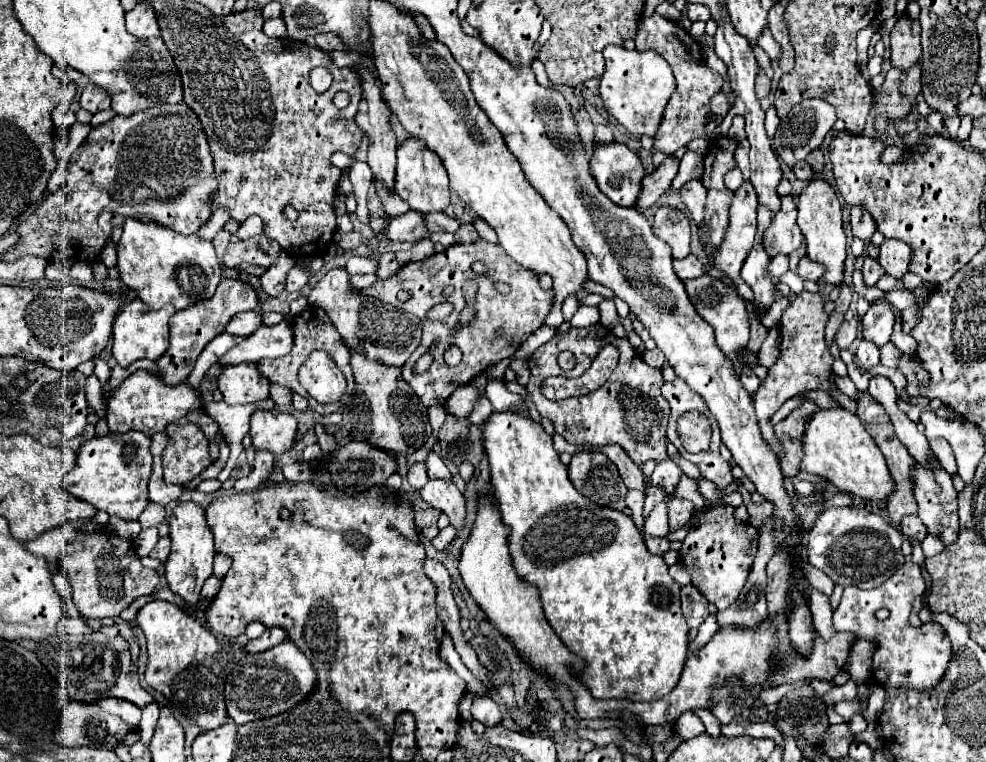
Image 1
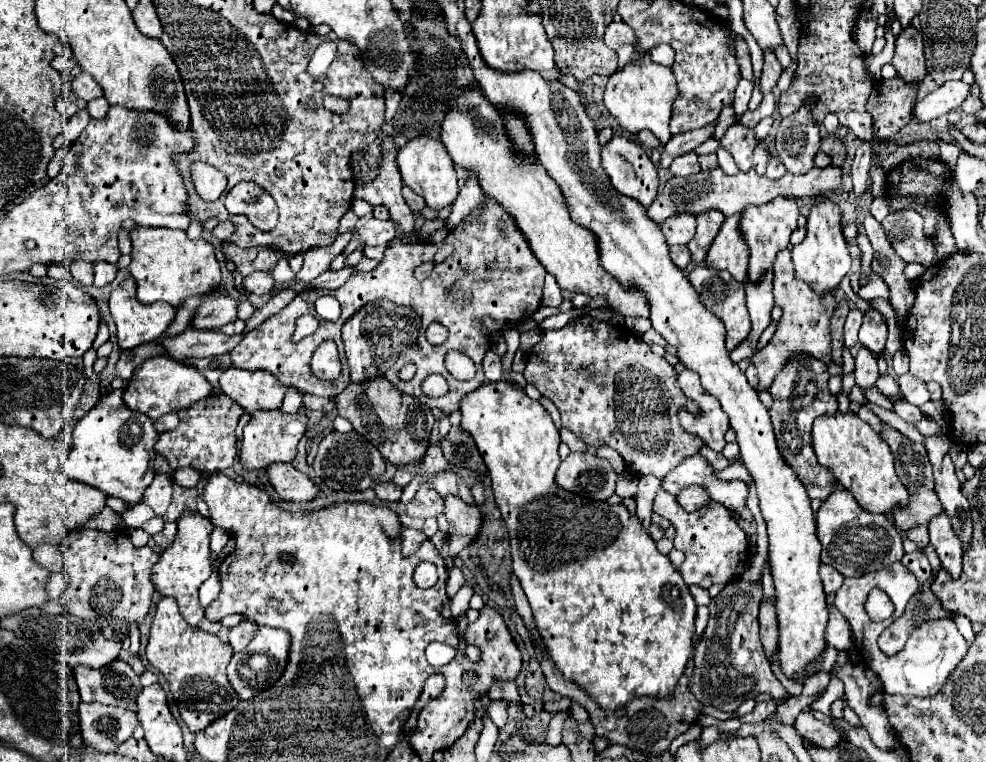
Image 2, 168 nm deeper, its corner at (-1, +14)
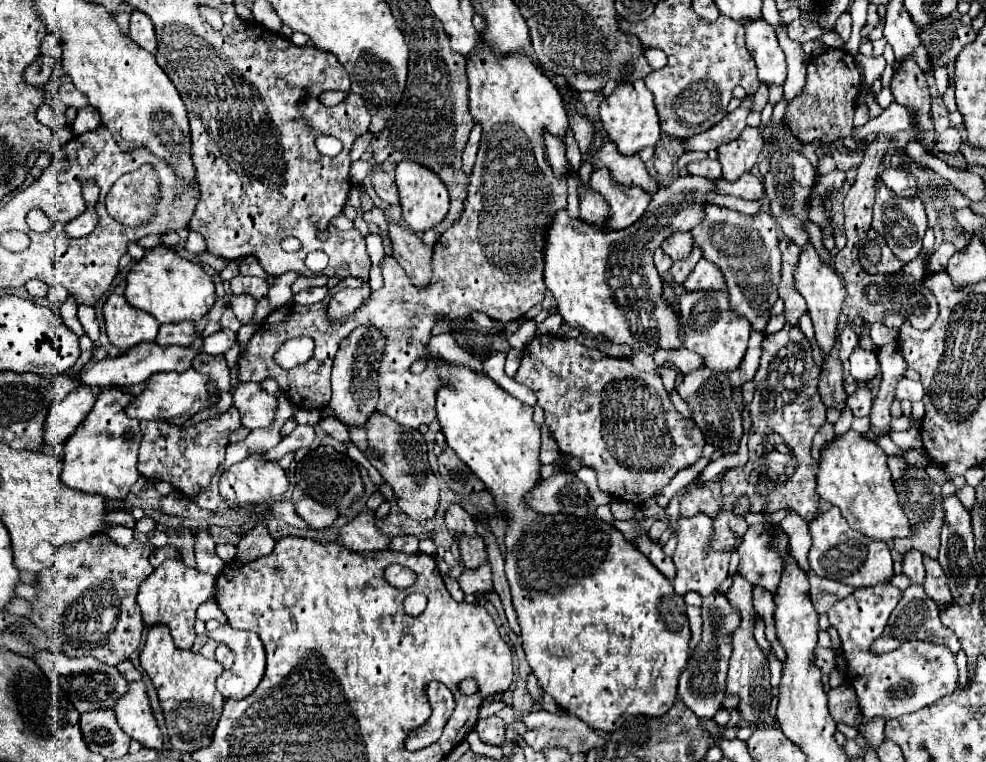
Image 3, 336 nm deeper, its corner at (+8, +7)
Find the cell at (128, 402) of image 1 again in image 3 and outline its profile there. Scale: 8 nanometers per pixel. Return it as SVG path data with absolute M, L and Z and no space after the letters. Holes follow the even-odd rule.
M189 369L185 373L155 373L145 381L147 387L143 389L141 395L133 397L133 403L127 405L125 413L139 421L153 419L153 421L169 421L169 423L183 425L197 411L209 405L211 393L207 391L207 383L209 379L195 369Z

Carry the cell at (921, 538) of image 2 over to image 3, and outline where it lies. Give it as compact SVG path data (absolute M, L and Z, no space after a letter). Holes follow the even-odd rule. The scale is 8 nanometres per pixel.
M911 549L907 555L903 555L903 573L911 577L913 583L923 583L925 569L923 569L923 555L917 549Z

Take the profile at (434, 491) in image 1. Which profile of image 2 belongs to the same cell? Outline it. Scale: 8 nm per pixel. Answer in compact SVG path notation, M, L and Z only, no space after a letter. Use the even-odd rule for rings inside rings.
M456 496L444 498L446 502L446 518L450 524L448 538L450 538L450 558L456 558L460 550L470 546L480 528L482 528L482 514L476 506L464 504Z

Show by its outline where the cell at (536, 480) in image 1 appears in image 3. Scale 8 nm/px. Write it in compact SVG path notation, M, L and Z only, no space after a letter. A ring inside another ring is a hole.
M443 365L443 367L437 367L437 373L441 375L443 387L437 393L437 405L435 405L435 409L437 409L437 419L441 423L441 431L443 431L445 439L447 439L447 445L485 483L485 489L493 495L493 501L495 501L499 513L505 517L505 523L507 523L507 533L505 533L505 547L507 547L505 575L507 575L507 581L511 585L513 605L515 605L517 619L519 619L519 625L521 625L521 641L523 641L523 649L525 649L527 661L529 661L529 665L533 669L533 675L539 679L541 687L545 689L545 693L549 693L563 709L567 709L569 713L577 715L589 727L601 729L601 731L613 731L615 721L619 717L623 717L623 715L649 715L649 717L657 717L657 715L663 715L665 711L669 711L669 707L673 707L673 703L677 699L677 681L679 681L681 671L687 665L687 659L689 659L689 639L691 639L689 621L687 621L687 613L685 613L687 605L685 605L683 597L673 591L671 579L667 579L609 521L587 519L587 517L583 519L583 517L561 515L561 513L559 515L541 515L541 513L533 511L525 503L525 495L529 495L531 489L541 483L541 459L539 459L539 453L541 453L541 435L539 435L539 425L533 421L533 407L521 403L519 399L515 399L513 395L509 395L507 391L503 391L487 375L475 375L467 367L461 367L461 365Z

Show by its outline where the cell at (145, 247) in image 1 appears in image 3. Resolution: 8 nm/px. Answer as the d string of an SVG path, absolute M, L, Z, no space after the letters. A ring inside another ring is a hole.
M159 243L145 249L143 259L129 269L125 299L131 307L151 313L159 323L199 321L215 301L215 285L199 263L183 259L175 249Z

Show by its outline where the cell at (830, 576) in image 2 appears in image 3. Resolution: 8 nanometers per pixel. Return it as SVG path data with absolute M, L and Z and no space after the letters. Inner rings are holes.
M813 571L809 575L809 583L811 583L811 601L817 613L827 613L837 599L843 599L855 591L855 587L845 587L843 583L821 579L819 575L813 575Z

